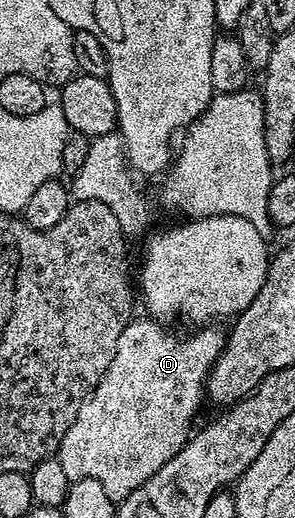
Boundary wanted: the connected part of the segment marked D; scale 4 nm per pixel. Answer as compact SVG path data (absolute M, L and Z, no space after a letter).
M144 319L130 320L123 334L119 334L119 346L115 346L115 358L111 358L107 374L79 406L79 414L75 414L75 422L71 422L55 457L71 482L95 478L115 502L127 498L131 490L139 490L147 478L179 454L194 431L193 419L201 403L206 403L209 372L216 368L219 354L225 350L226 333L217 329L220 327L201 326L180 340L165 329L168 327L164 323Z

